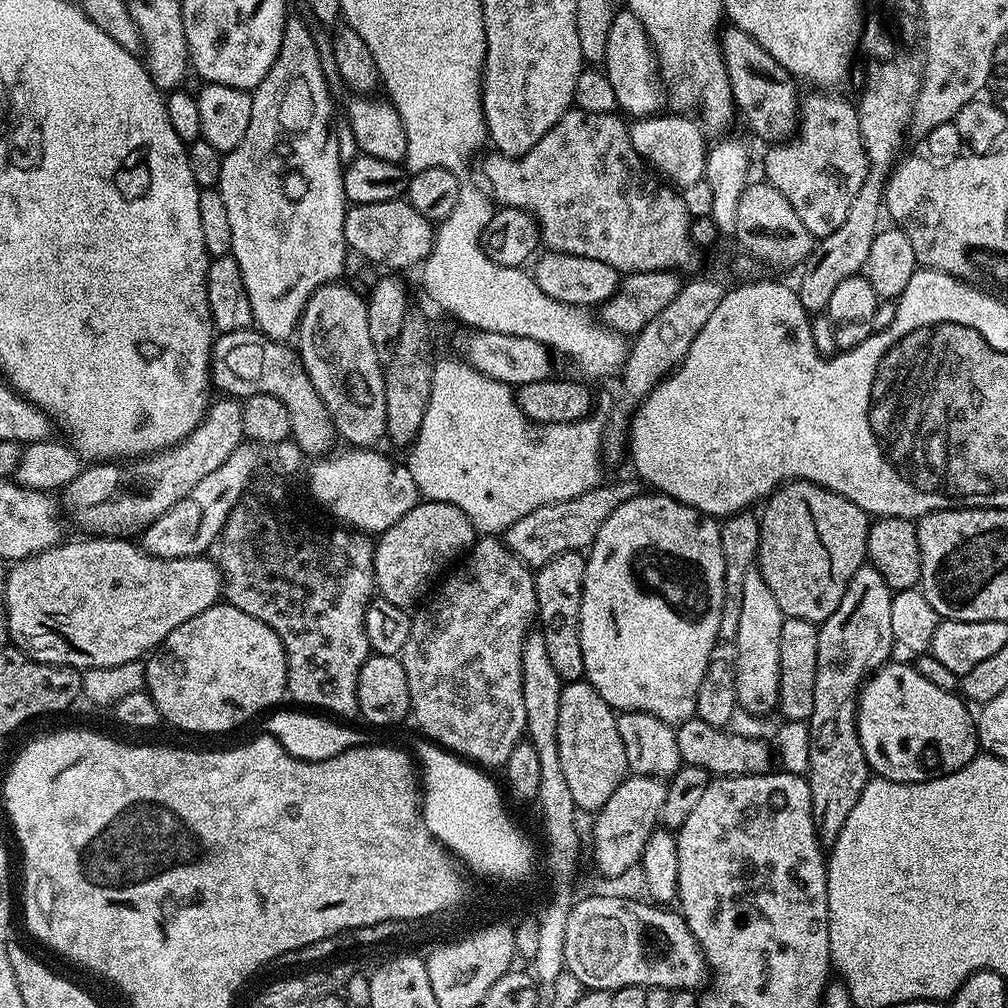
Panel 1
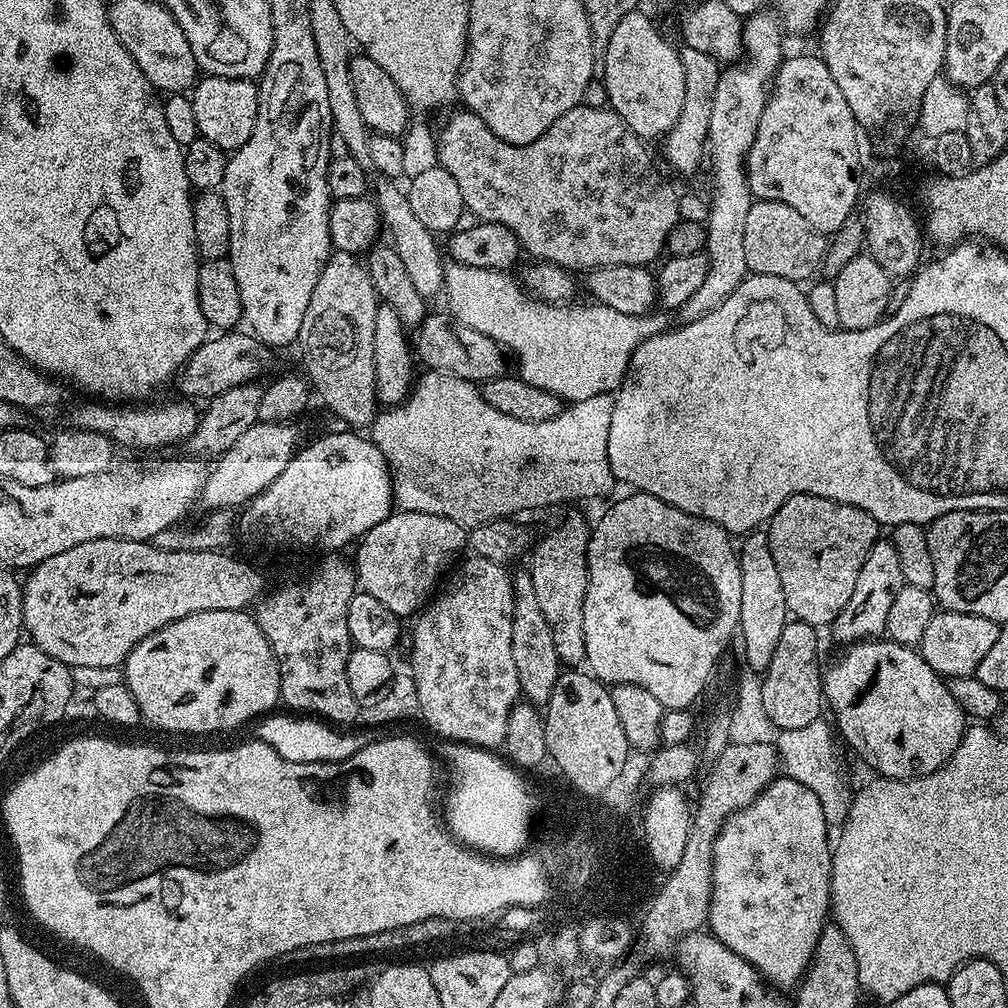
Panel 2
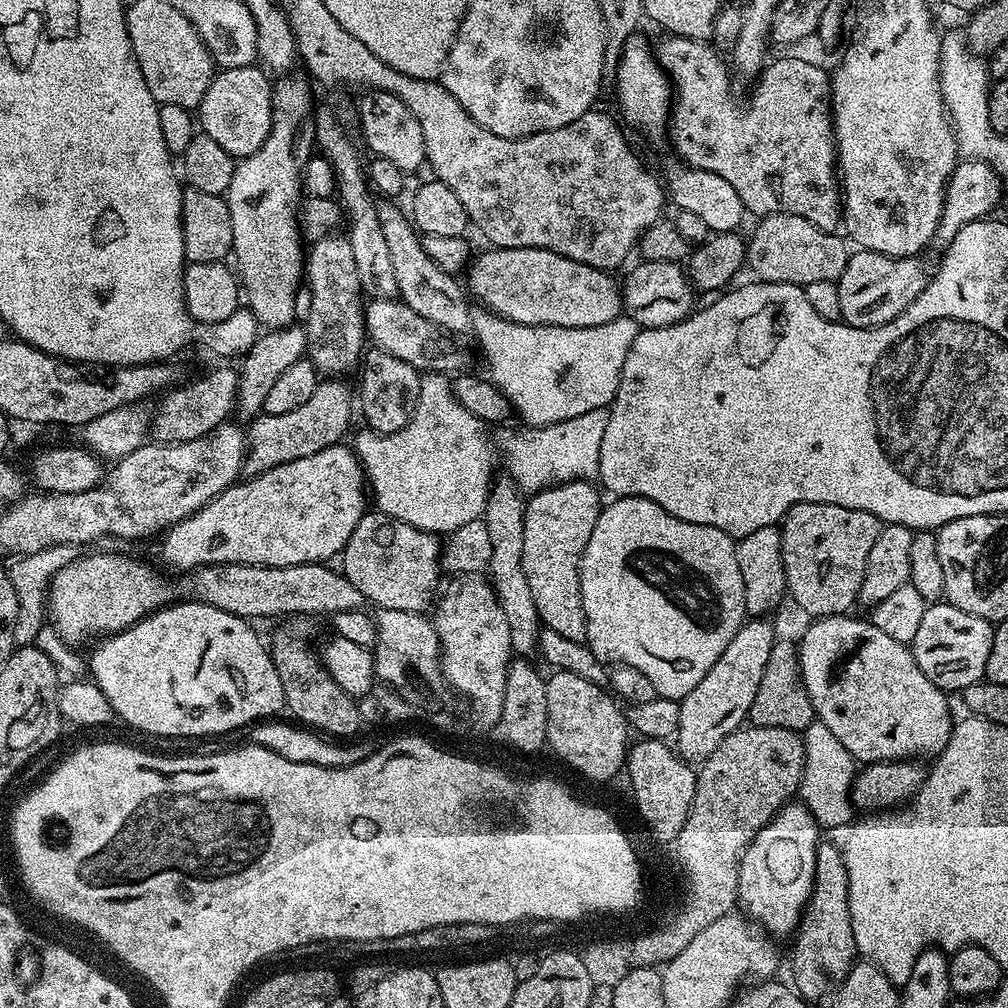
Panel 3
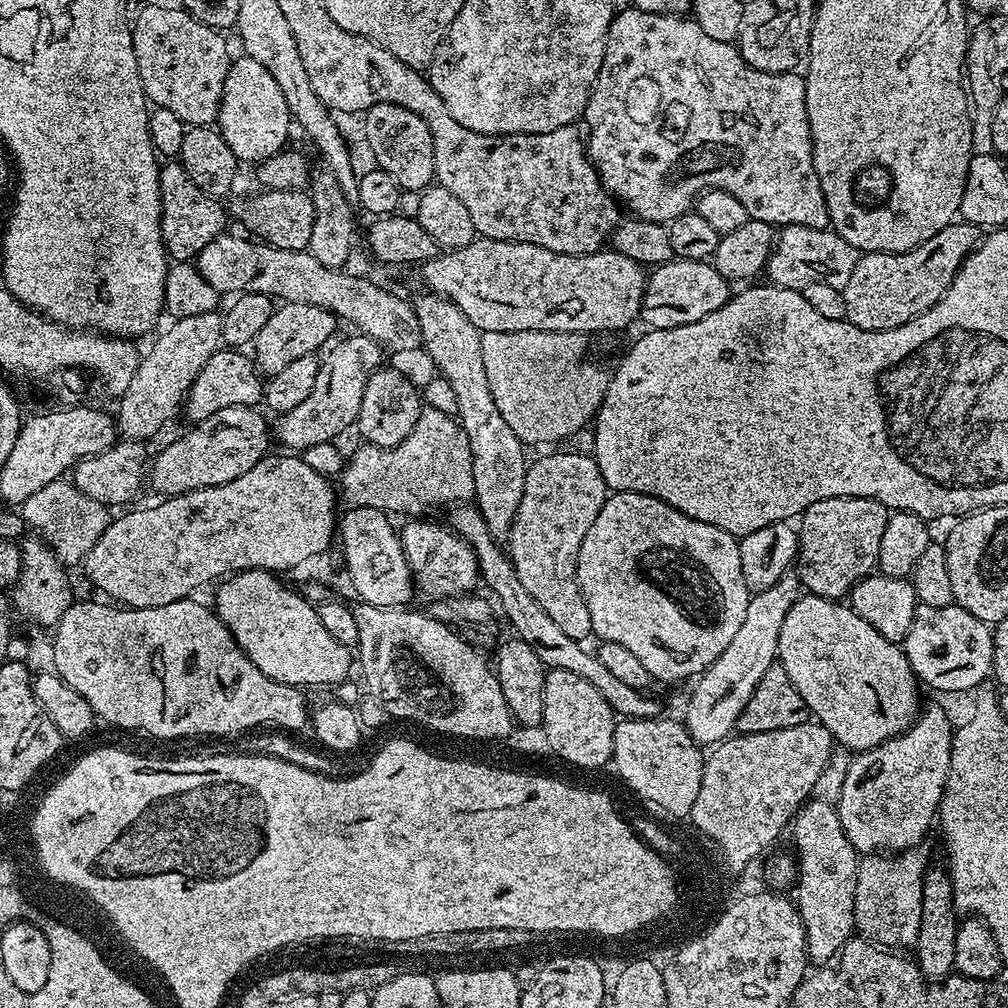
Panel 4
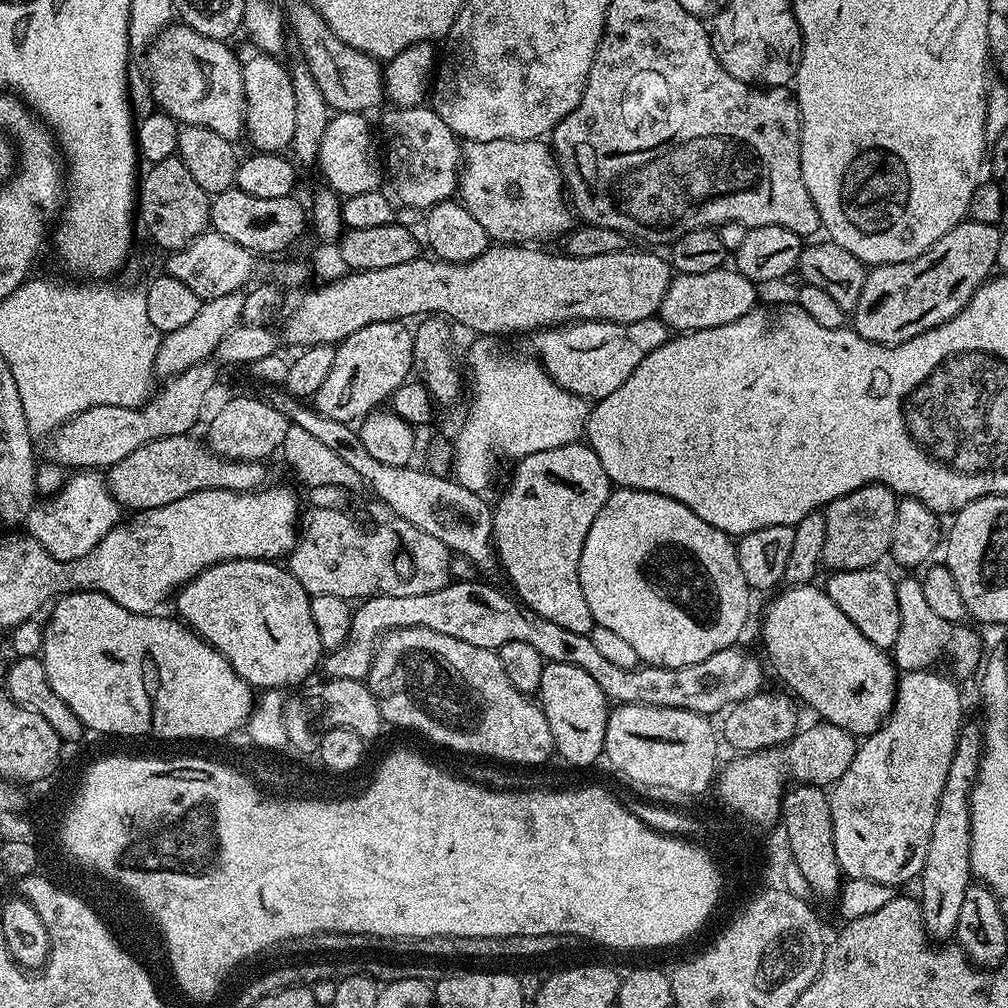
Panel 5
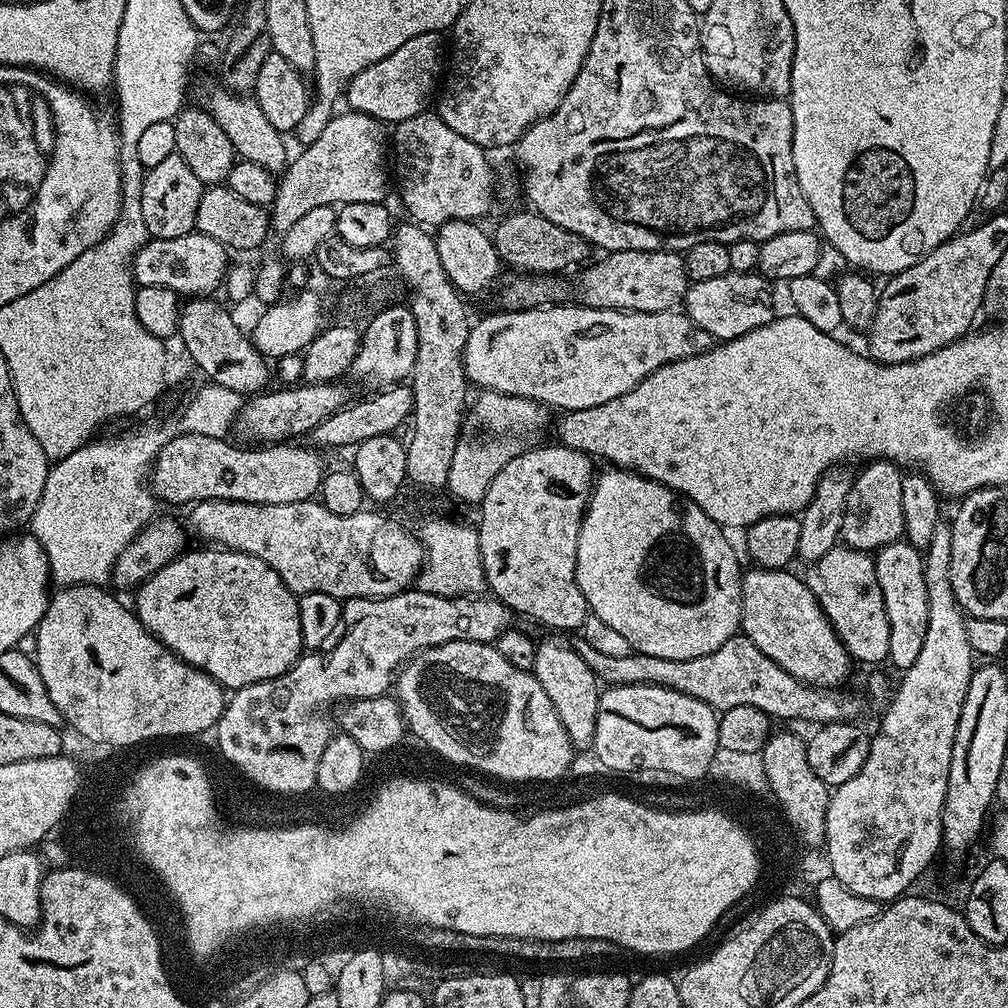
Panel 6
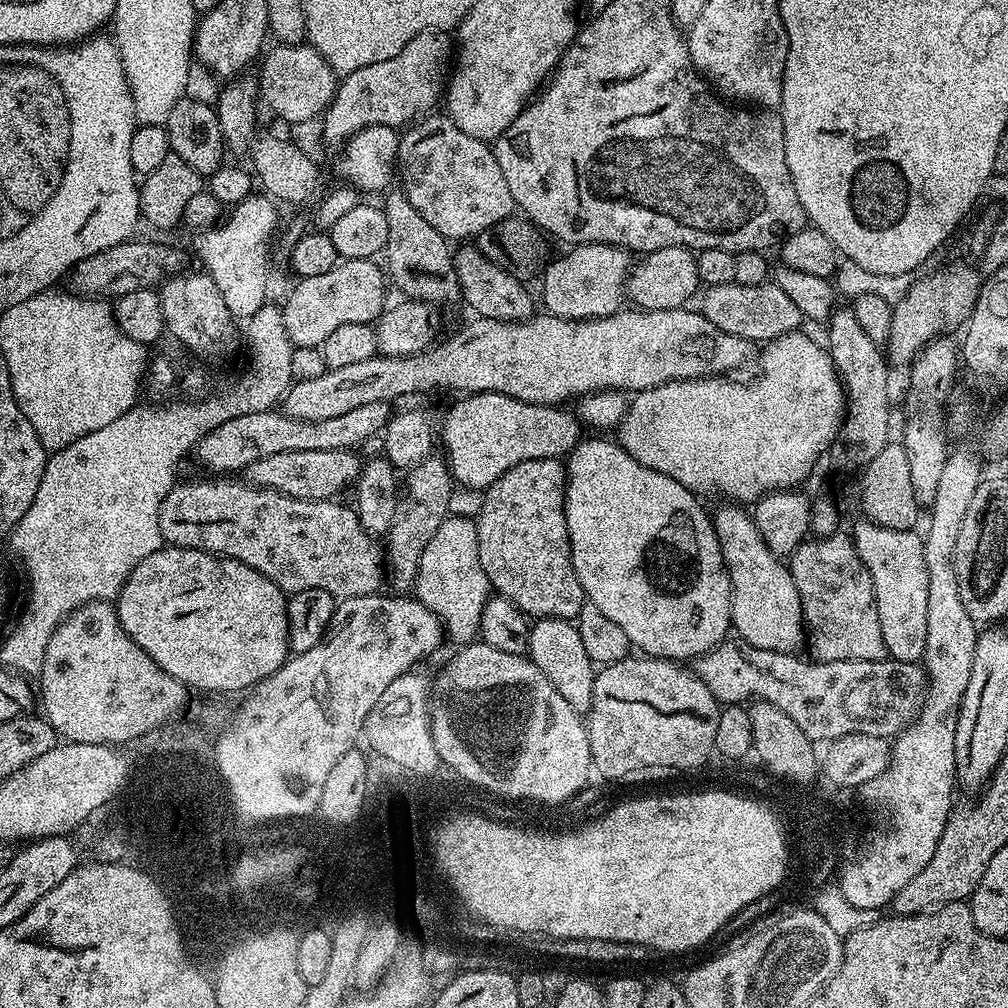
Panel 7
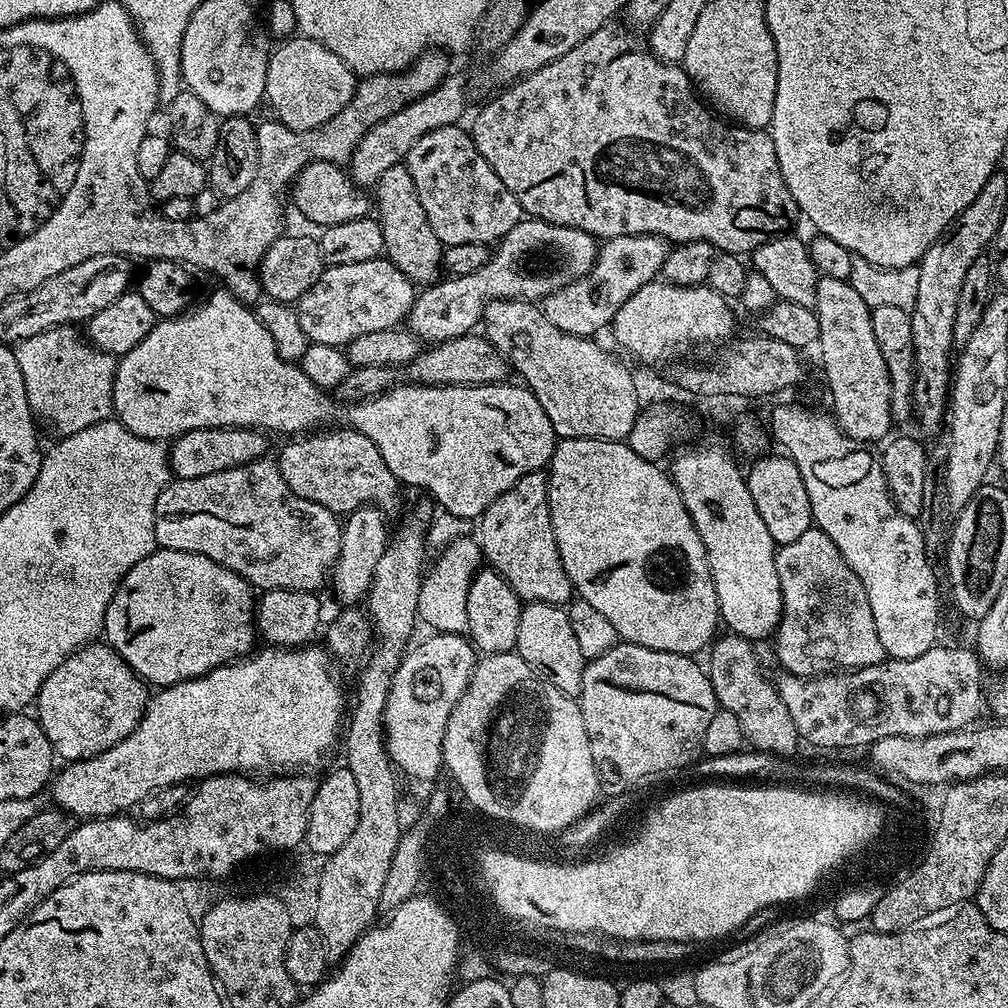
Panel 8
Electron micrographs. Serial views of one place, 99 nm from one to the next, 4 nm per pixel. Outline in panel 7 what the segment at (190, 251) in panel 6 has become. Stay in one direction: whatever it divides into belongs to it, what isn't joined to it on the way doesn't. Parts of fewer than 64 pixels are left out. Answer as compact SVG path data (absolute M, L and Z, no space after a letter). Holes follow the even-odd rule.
M133 238L124 244L110 246L110 250L102 250L78 262L70 273L71 291L85 298L119 298L134 294L134 290L156 288L185 267L184 256L178 249L140 239Z

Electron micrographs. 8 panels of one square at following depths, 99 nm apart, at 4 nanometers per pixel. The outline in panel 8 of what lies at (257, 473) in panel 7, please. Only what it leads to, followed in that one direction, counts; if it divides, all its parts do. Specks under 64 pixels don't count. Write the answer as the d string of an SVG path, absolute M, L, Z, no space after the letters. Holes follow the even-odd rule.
M347 426L339 430L341 432L326 430L322 436L293 439L296 441L286 445L278 455L282 478L286 478L286 484L296 496L318 502L318 506L326 506L326 510L337 514L372 505L391 514L400 500L400 481L390 474L390 466L382 462L378 446L374 446L366 434Z

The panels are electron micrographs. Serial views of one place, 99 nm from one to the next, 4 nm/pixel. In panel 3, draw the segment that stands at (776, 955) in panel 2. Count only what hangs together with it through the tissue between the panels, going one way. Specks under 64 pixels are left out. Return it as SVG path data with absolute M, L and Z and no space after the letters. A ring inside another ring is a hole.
M789 802L752 839L752 845L740 857L740 881L736 895L739 911L773 937L791 937L800 926L800 918L812 896L816 870L816 848L822 843L820 835L822 835L822 829L807 806L801 802Z

